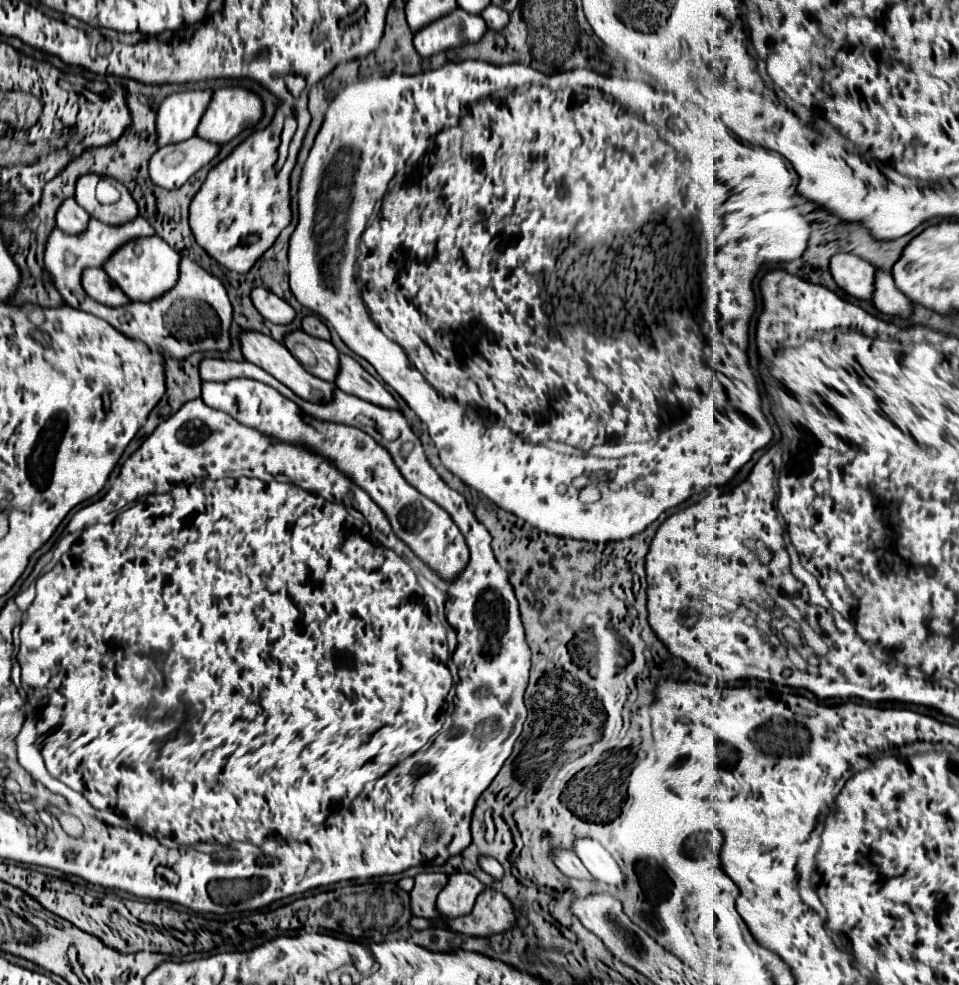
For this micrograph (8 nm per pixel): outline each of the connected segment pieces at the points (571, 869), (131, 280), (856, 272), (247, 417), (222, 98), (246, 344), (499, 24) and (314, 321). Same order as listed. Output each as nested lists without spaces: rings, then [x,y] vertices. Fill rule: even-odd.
[[[554,849],[550,853],[552,861],[556,863],[556,867],[560,867],[560,871],[568,877],[576,877],[576,879],[592,879],[592,875],[588,875],[586,867],[580,863],[580,859],[576,859],[576,855],[568,849]]]
[[[158,235],[138,237],[116,249],[102,265],[106,275],[128,295],[130,301],[148,301],[160,297],[172,283],[176,283],[180,255]]]
[[[838,253],[830,259],[830,271],[834,281],[856,299],[870,299],[874,287],[874,267],[850,253]]]
[[[246,377],[220,381],[220,383],[202,381],[202,401],[212,409],[220,409],[232,415],[242,425],[250,425],[286,443],[306,445],[312,451],[328,457],[340,471],[352,477],[374,499],[374,503],[380,505],[380,509],[386,513],[388,521],[392,523],[396,537],[402,539],[414,551],[414,555],[422,559],[440,579],[452,581],[460,575],[460,571],[466,569],[468,547],[456,523],[440,505],[436,505],[434,501],[412,489],[412,485],[408,485],[406,479],[400,475],[390,453],[364,431],[350,425],[320,421],[304,413],[294,401],[282,397],[276,389]]]
[[[224,87],[212,93],[212,103],[208,105],[208,111],[204,113],[204,119],[200,119],[196,127],[196,135],[210,143],[224,145],[236,135],[240,135],[244,129],[254,127],[260,119],[262,119],[262,99],[256,93],[244,87]]]
[[[244,331],[240,333],[240,345],[242,345],[242,355],[246,361],[258,365],[260,369],[264,369],[266,373],[270,373],[272,377],[276,377],[280,383],[284,383],[286,387],[290,387],[298,397],[306,399],[306,401],[314,401],[314,403],[322,403],[322,401],[328,401],[332,399],[332,391],[334,391],[334,383],[328,383],[328,381],[322,381],[318,377],[312,377],[292,355],[290,351],[274,341],[272,337],[264,335],[264,333],[258,333],[258,331]]]
[[[492,5],[486,7],[480,13],[480,17],[486,21],[488,29],[492,29],[492,31],[502,31],[506,27],[506,23],[508,23],[508,13],[500,11],[500,7],[492,7]]]
[[[306,315],[306,317],[302,319],[302,329],[304,329],[306,333],[314,335],[314,337],[320,337],[320,339],[330,341],[330,331],[328,331],[328,327],[326,327],[316,315]]]

